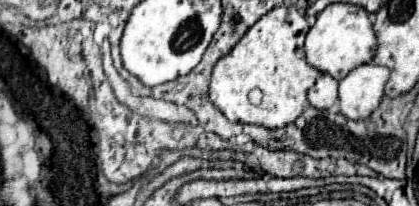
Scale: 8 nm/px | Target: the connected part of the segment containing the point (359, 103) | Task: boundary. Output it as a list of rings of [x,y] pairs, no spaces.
[[[375,63],[355,67],[339,81],[341,113],[347,119],[367,119],[383,97],[383,87],[389,79],[389,69]]]

